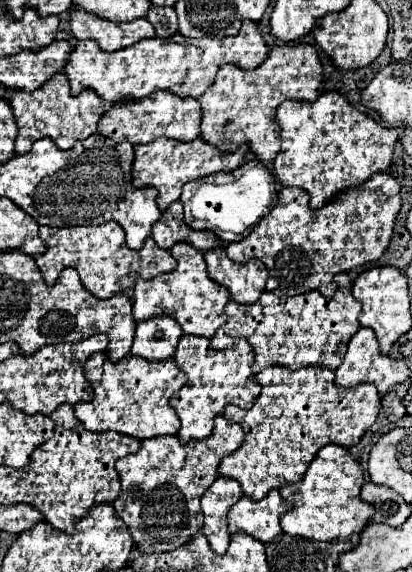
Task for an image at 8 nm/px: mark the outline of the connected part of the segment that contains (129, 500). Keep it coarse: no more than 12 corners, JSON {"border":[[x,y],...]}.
{"border":[[241,425],[205,439],[143,439],[115,463],[113,507],[139,551],[203,527],[199,499]]}

